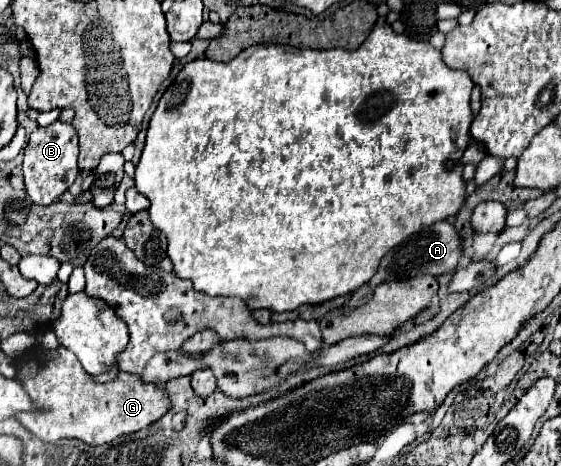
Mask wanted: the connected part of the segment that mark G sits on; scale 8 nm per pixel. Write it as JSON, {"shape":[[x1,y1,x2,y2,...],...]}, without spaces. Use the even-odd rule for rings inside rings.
{"shape":[[65,347,29,355,17,365,17,369,17,381,29,391,29,395,33,395,33,399,37,399,37,403,43,405,43,411,37,415,21,415,19,421,43,441,73,437,89,445,111,443,121,435,129,435,151,425,171,407,163,389,157,389,155,383,137,379,137,375,119,373,119,377,111,383,95,383,91,375,81,371,77,357]]}

